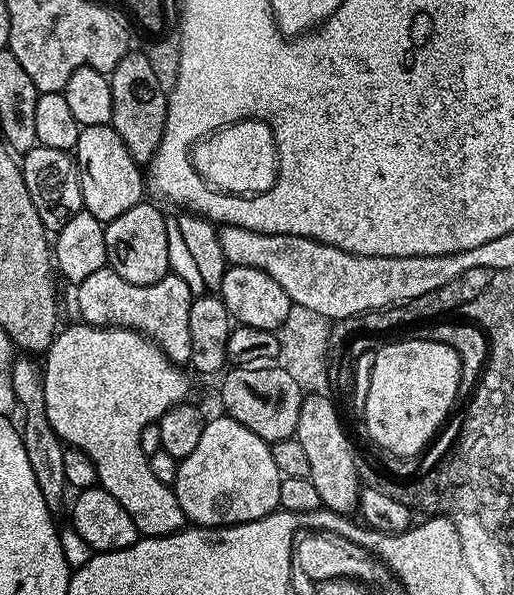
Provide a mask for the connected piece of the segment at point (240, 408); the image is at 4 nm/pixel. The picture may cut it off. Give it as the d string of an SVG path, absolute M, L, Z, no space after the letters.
M234 365L221 379L223 409L229 418L244 425L244 429L252 429L268 444L295 438L304 392L296 385L292 372L281 365Z

